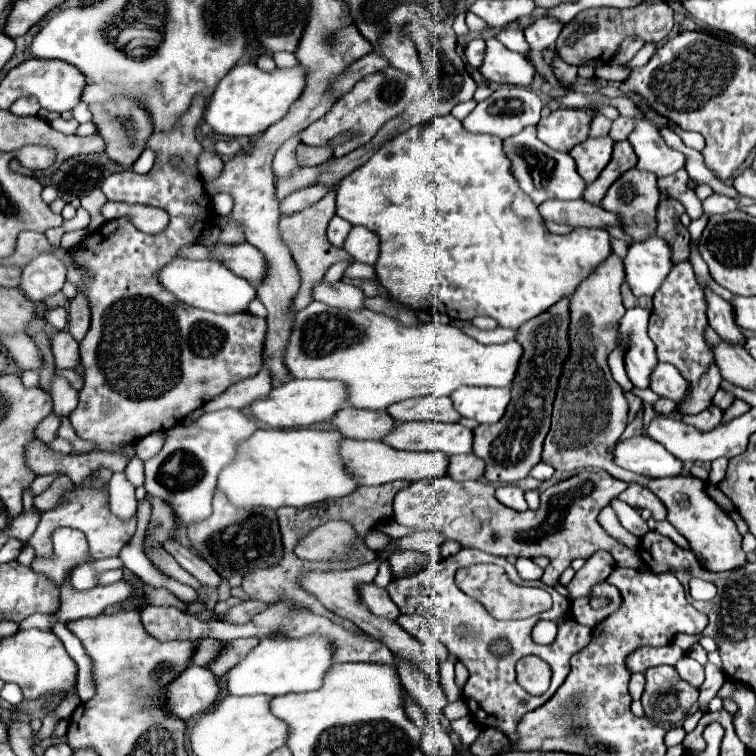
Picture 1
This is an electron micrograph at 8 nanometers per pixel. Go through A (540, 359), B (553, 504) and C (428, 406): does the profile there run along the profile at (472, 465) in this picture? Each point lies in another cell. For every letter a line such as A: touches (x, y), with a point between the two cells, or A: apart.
A: touches (483, 462)
B: touches (464, 480)
C: apart

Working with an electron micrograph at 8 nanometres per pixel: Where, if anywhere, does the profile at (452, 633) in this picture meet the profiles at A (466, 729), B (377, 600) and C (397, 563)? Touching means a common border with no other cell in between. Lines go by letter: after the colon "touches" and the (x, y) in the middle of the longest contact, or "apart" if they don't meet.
A: touches (476, 721)
B: touches (394, 603)
C: touches (406, 575)

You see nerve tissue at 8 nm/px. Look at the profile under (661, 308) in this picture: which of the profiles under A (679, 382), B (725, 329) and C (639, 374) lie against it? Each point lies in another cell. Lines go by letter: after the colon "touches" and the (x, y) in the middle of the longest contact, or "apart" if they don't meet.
A: touches (681, 374)
B: touches (705, 305)
C: touches (650, 338)

